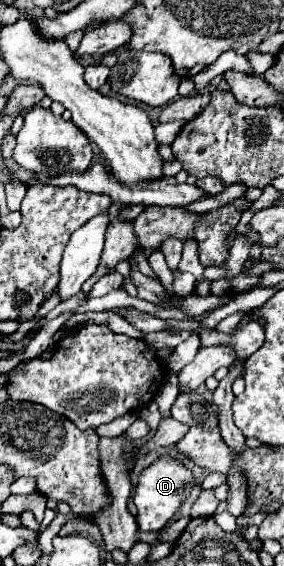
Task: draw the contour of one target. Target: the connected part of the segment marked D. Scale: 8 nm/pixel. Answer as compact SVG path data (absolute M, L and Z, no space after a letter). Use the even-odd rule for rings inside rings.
M163 456L155 460L149 468L145 468L139 476L139 486L135 492L135 506L139 510L137 514L137 524L139 532L159 532L167 526L167 522L173 518L177 508L183 504L183 500L189 496L189 490L193 486L193 472L187 470L185 464Z

